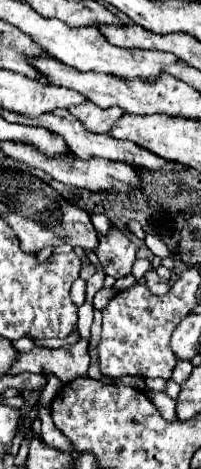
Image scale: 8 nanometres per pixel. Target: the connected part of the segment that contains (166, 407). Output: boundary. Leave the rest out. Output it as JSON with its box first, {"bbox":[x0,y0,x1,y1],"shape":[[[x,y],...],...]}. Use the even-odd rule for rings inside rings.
{"bbox":[143,388,177,420],"shape":[[[145,388],[143,394],[151,400],[151,404],[157,408],[157,412],[159,412],[165,420],[177,420],[177,418],[175,418],[175,400],[171,400],[165,392],[149,392],[149,390]]]}

